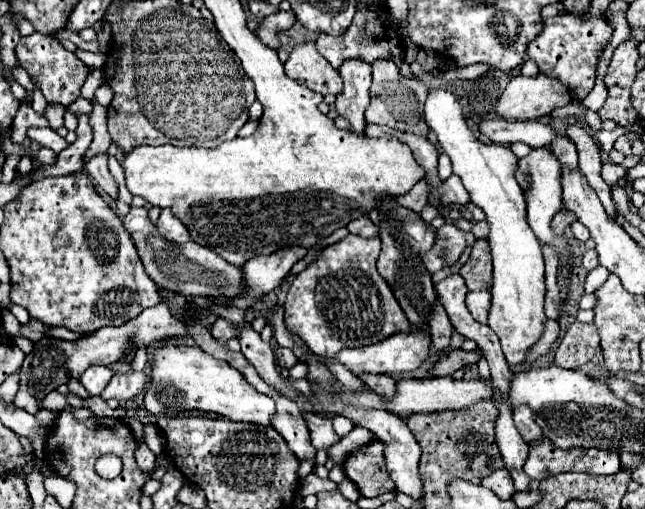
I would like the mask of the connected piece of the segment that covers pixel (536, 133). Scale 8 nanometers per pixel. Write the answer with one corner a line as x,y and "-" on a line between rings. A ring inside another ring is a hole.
482,120
478,124
478,132
488,136
494,144
512,144
512,142
524,142
530,148
550,146
550,142
556,138
556,130
550,128
550,124
540,124
536,120
528,122
508,122
508,120

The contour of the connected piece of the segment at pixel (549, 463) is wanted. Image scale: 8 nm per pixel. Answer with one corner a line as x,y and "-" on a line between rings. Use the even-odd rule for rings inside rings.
540,440
530,446
530,456
526,460
524,472
534,480
544,480
546,476
556,476
562,472
584,472
596,476
616,474
620,470
620,456
608,450
558,450
550,440

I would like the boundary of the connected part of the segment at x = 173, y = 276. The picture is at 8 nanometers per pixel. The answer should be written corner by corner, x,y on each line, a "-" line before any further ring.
130,208
130,212
124,218
126,230
132,234
138,254
142,258
142,264
148,272
148,276
164,288
182,292
184,296
216,296
216,294
244,294
244,276
240,274
240,268
220,258
216,252
198,246
196,242
186,242
182,246
170,244
166,238
162,238
156,230
156,226
148,218
146,208

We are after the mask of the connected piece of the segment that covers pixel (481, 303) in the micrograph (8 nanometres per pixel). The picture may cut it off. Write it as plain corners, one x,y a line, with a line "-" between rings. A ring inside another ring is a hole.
480,290
480,292
468,292
466,296
466,306
472,312
474,320
480,324
488,322
488,310
490,310
490,290

